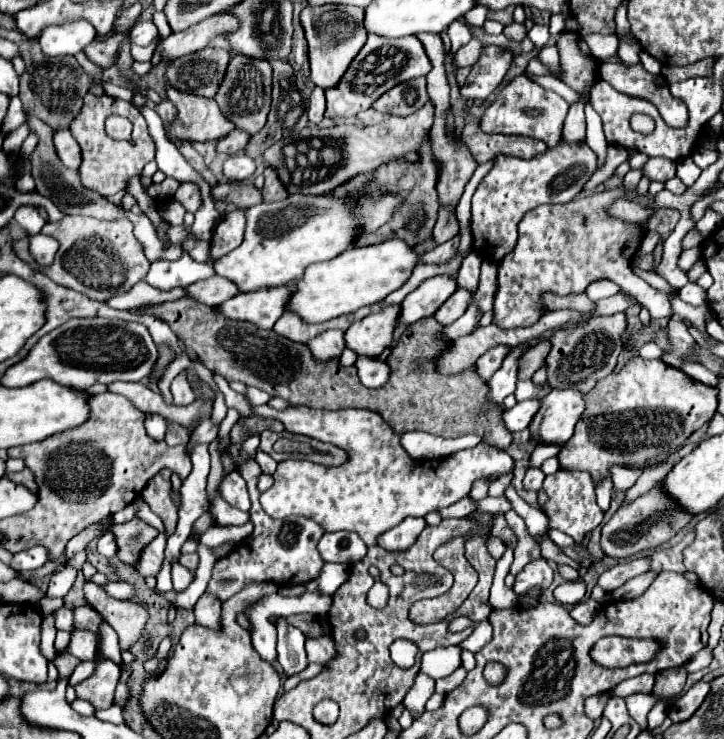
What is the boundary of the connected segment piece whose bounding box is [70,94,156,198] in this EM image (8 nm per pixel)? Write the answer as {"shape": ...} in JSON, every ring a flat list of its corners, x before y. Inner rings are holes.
{"shape":[[86,94,82,114,78,114,78,118,72,122,70,132,82,148,82,166,80,166,82,184,86,188,98,190,106,198,120,192,120,190,126,190,130,178,134,178,134,176,140,178,142,168,156,154,156,144,154,144,152,136,148,134,148,124,144,120,144,116,134,106,130,106,128,102,122,102,122,100,106,96,106,94,102,94,102,96],[112,114,120,114,120,116,130,118,130,122,134,124,134,132,132,132,130,140,118,142,118,140,112,140,110,136,106,136,104,120]]}

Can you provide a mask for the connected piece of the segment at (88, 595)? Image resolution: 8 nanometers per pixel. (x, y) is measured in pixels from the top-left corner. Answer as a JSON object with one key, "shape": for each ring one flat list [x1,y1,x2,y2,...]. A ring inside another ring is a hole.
{"shape":[[92,582,84,584,84,598,118,632,122,650,130,648,132,642,144,636,144,624,148,620,148,612,144,610,142,604,114,602,114,598,110,598]]}

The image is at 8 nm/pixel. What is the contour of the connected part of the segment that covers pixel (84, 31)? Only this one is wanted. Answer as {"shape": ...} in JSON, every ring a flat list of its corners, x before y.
{"shape":[[80,20,74,24,44,28,40,34,40,48,46,56,74,56,94,38,94,26,86,20]]}

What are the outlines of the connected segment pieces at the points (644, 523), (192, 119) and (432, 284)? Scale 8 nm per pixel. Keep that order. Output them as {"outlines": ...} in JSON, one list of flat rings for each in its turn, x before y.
{"outlines":[[[656,482,650,492,644,496,638,496,634,502,624,502,616,514,604,524,602,528,602,550,606,556,612,558,628,558,644,550,652,550,668,542,672,536,676,536,688,522,692,520,692,514,686,514,686,510,670,498,664,490,664,482]],[[166,86,168,98,178,108,178,122,174,122,174,136,188,142,218,140,230,134,236,126,230,122,214,100,206,100,194,94,182,94,180,90]],[[434,276,424,280,414,292,410,292,402,302,400,322,410,326,420,318,434,316,434,312,456,292,458,284,454,276]]]}

